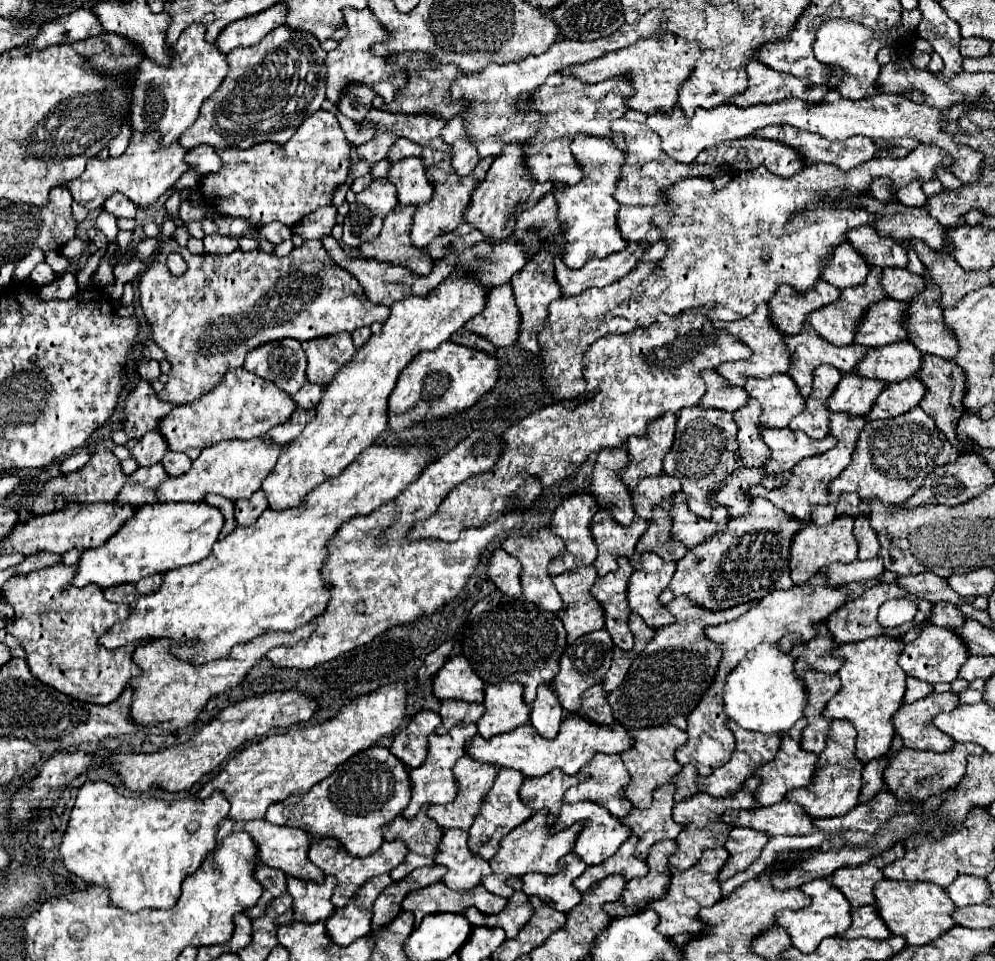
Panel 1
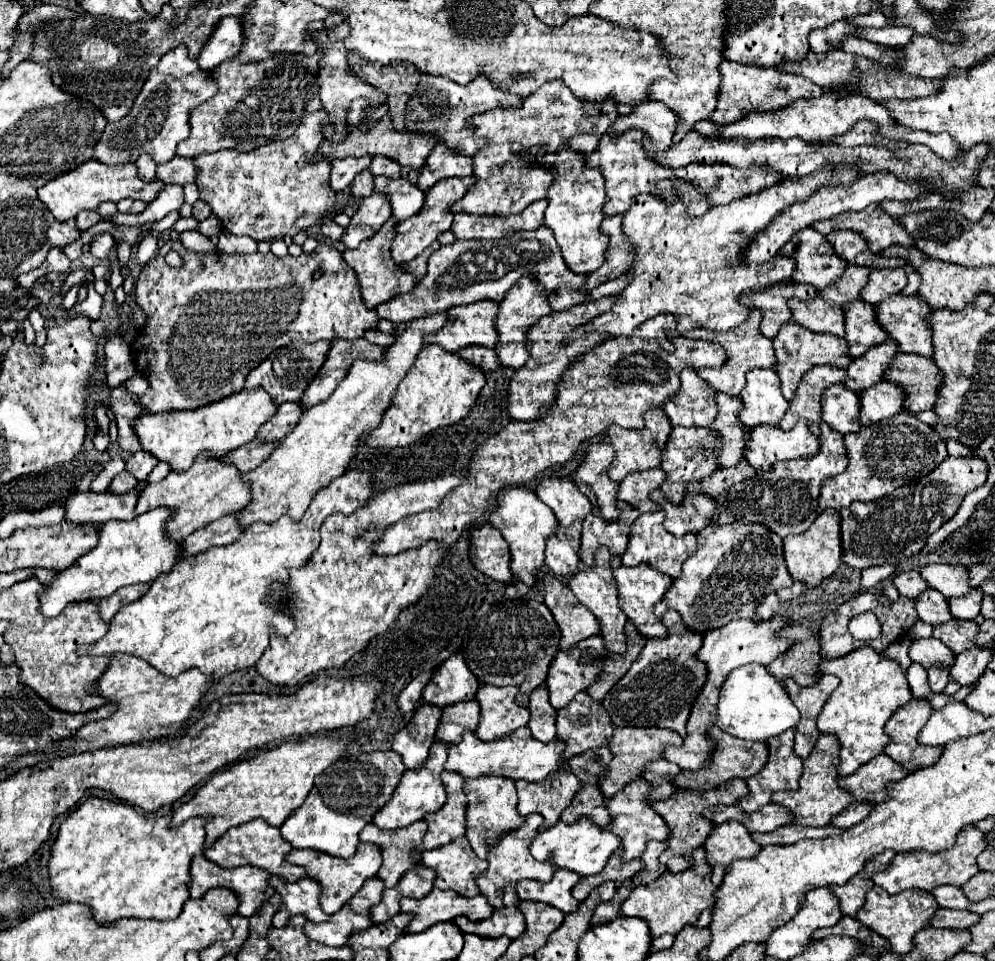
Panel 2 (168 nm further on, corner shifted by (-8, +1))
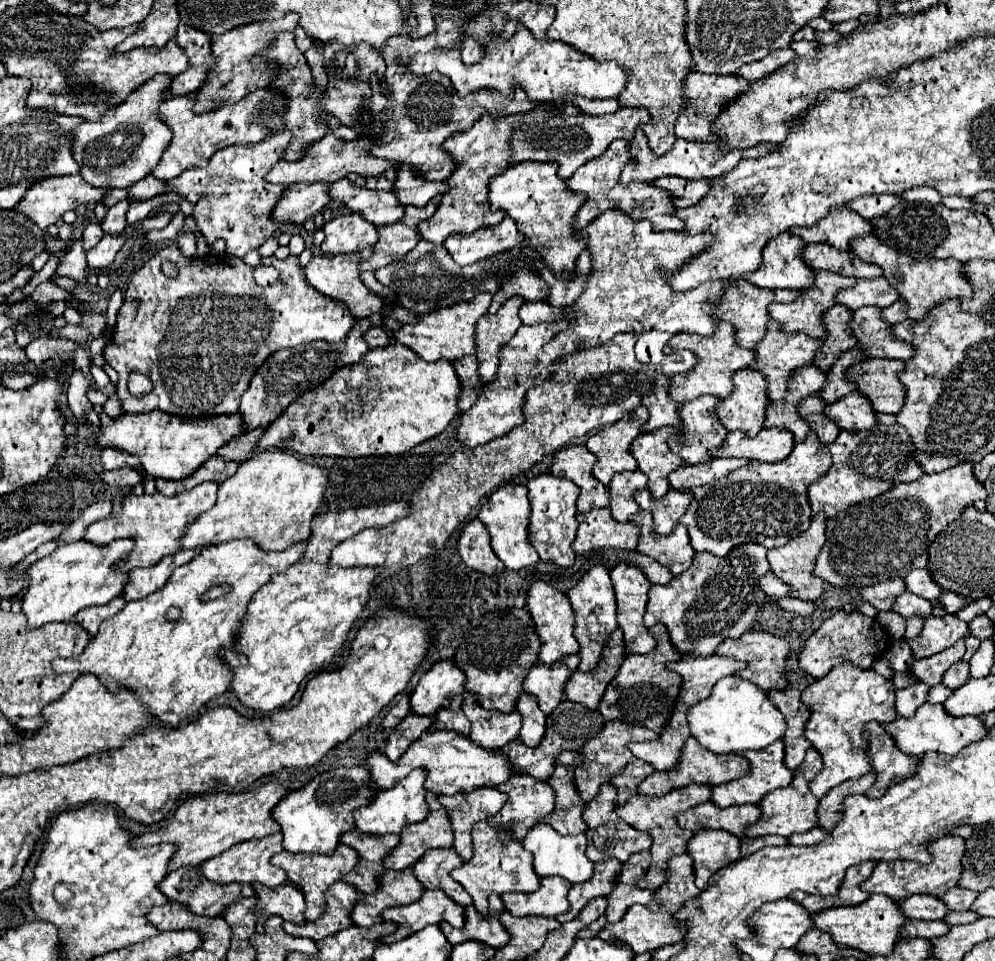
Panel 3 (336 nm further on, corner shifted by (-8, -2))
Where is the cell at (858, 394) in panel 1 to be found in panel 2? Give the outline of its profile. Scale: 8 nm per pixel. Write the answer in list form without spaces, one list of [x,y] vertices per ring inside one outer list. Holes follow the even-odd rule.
[[[829,386],[821,396],[821,418],[829,424],[829,428],[847,434],[857,432],[861,428],[857,420],[857,392],[849,392],[847,388]]]

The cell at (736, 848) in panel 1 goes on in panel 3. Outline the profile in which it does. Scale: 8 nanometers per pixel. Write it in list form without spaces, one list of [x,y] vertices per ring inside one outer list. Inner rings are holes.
[[[699,831],[689,841],[687,853],[693,857],[695,885],[703,891],[713,873],[741,859],[741,841],[729,831]]]

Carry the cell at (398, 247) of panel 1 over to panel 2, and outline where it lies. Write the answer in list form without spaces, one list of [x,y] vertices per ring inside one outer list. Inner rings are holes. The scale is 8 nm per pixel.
[[[389,218],[389,222],[383,224],[383,228],[369,240],[365,240],[365,244],[361,244],[361,248],[355,250],[345,250],[343,252],[343,260],[345,264],[357,274],[359,280],[359,288],[361,288],[361,298],[365,302],[367,308],[375,310],[379,304],[391,300],[397,294],[403,292],[411,292],[415,288],[415,278],[409,272],[403,272],[395,266],[395,262],[389,256],[389,248],[391,248],[391,240],[393,240],[393,228],[395,228],[397,220]]]

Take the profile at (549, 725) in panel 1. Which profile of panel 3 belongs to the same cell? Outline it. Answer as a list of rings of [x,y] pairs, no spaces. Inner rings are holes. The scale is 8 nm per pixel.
[[[521,695],[517,701],[517,709],[523,717],[523,727],[521,727],[521,739],[523,745],[527,747],[537,747],[537,743],[541,743],[541,739],[545,737],[545,715],[543,711],[537,707],[537,699],[533,699],[533,695]]]

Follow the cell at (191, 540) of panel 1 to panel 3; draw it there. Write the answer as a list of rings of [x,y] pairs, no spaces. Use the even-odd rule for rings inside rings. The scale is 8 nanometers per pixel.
[[[79,539],[73,543],[63,543],[51,555],[35,561],[27,571],[31,577],[31,585],[27,587],[27,591],[23,595],[23,613],[27,615],[29,627],[31,629],[41,627],[51,621],[71,621],[77,611],[91,607],[91,605],[107,605],[113,597],[121,595],[125,583],[129,581],[129,573],[119,571],[117,561],[125,559],[125,555],[129,555],[133,551],[133,547],[135,547],[135,539],[115,539],[113,543],[109,543],[105,547],[97,547],[95,543]]]

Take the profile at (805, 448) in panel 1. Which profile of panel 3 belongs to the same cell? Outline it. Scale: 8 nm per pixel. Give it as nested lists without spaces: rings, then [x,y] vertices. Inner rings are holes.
[[[761,429],[755,437],[747,437],[743,431],[731,431],[725,437],[721,449],[717,449],[717,457],[745,457],[749,461],[783,461],[795,447],[793,435],[781,429]]]

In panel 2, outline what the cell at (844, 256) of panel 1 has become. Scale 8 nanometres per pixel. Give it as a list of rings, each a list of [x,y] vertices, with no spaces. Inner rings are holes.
[[[803,228],[793,234],[779,254],[795,260],[795,270],[791,274],[793,282],[813,284],[817,290],[833,284],[833,280],[837,280],[847,266],[847,262],[841,260],[833,248],[829,248],[825,236],[813,228]]]

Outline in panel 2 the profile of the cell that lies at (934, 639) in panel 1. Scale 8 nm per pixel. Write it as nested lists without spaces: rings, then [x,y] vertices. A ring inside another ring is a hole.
[[[935,638],[913,640],[909,646],[909,658],[911,662],[919,662],[925,668],[929,668],[935,662],[945,666],[953,666],[955,662],[953,652],[949,652],[949,648],[945,648],[945,644],[941,644],[941,640]]]

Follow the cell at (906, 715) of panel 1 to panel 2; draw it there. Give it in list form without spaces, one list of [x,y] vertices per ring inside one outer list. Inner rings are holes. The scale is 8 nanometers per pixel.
[[[913,698],[885,724],[885,734],[891,738],[891,742],[883,748],[883,754],[893,758],[907,772],[935,764],[943,752],[941,748],[917,744],[917,732],[925,726],[931,710],[933,708],[925,700]]]

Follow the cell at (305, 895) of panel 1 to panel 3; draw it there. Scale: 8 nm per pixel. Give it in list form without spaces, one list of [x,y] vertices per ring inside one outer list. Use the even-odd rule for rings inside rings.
[[[253,883],[259,901],[257,901],[257,909],[263,915],[281,915],[285,921],[291,923],[305,923],[305,895],[303,891],[293,885],[293,883],[285,883],[281,887],[265,887],[261,883]]]

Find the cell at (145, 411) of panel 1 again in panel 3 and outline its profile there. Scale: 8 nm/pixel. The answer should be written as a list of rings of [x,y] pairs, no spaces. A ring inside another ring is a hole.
[[[105,447],[103,453],[101,453],[101,465],[105,469],[119,469],[119,467],[137,467],[139,465],[139,457],[127,453],[127,451],[121,451],[121,449],[115,449],[115,447]]]

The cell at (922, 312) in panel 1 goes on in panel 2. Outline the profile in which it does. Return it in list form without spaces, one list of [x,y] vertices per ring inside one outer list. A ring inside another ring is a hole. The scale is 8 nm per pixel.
[[[897,294],[875,306],[875,320],[897,344],[899,352],[929,358],[929,352],[933,352],[929,324],[925,324],[929,312],[933,310],[925,308],[919,296],[907,298],[905,294]]]

